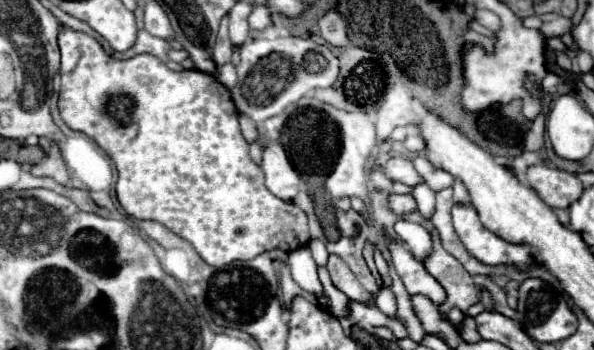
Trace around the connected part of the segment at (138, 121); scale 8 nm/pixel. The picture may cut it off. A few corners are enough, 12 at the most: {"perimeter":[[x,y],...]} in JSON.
{"perimeter":[[60,29],[58,109],[214,267],[310,243],[230,91]]}

